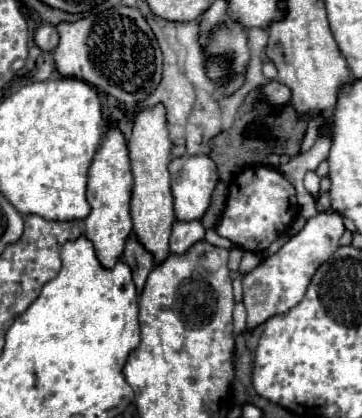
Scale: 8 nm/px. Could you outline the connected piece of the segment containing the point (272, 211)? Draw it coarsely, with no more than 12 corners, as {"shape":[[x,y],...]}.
{"shape":[[269,166],[229,186],[217,234],[263,254],[293,222],[293,184]]}

